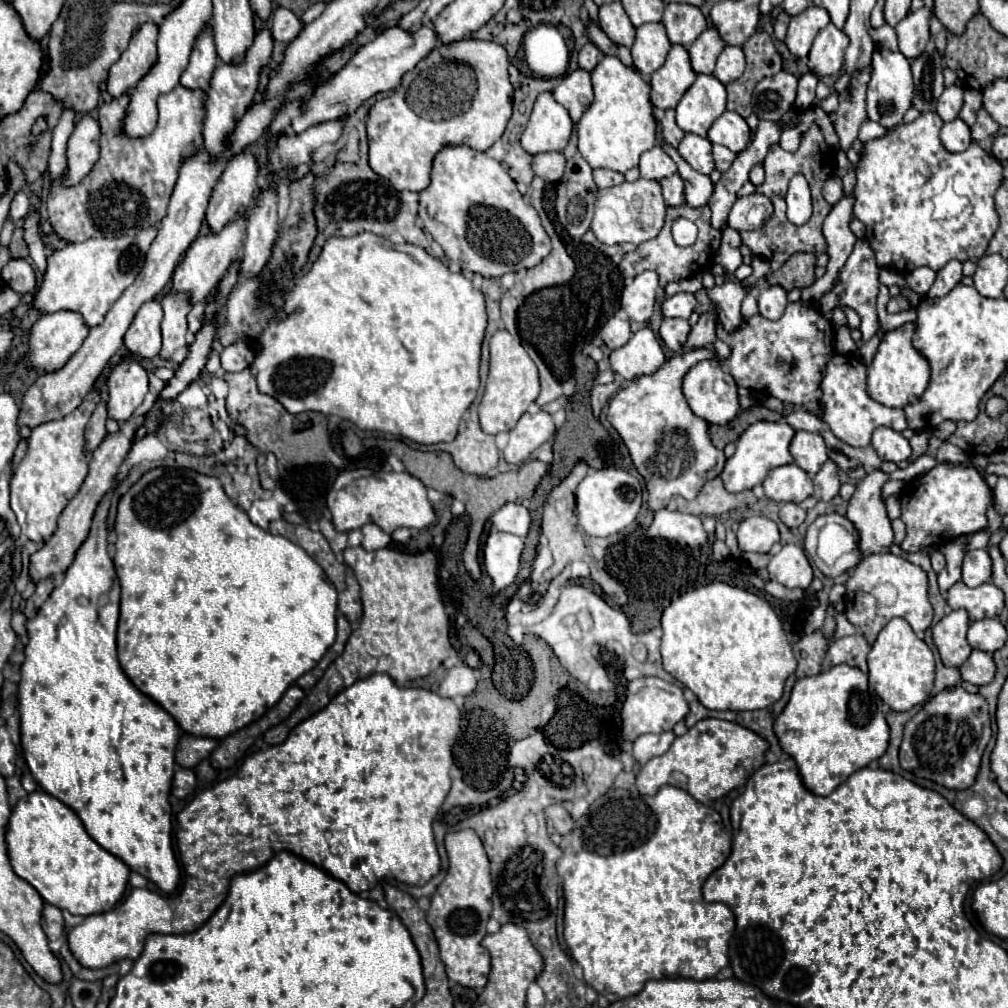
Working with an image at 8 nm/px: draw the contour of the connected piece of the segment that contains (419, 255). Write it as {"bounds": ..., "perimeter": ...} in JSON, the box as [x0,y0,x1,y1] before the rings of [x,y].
{"bounds":[254,232,488,444],"perimeter":[[[362,232],[350,238],[328,238],[312,270],[296,282],[290,294],[286,294],[284,316],[272,320],[264,330],[264,336],[260,336],[256,342],[254,370],[256,370],[258,390],[274,396],[292,414],[298,414],[304,410],[316,410],[322,414],[336,414],[356,424],[360,430],[390,432],[390,434],[410,438],[418,444],[452,442],[458,434],[458,426],[464,412],[470,408],[470,404],[478,394],[478,386],[480,386],[478,360],[480,360],[480,344],[486,332],[486,322],[488,322],[488,314],[486,314],[484,294],[476,290],[472,282],[462,274],[450,272],[448,266],[444,266],[434,256],[430,256],[424,248],[408,242],[392,244],[388,238],[382,238],[370,232]]]}

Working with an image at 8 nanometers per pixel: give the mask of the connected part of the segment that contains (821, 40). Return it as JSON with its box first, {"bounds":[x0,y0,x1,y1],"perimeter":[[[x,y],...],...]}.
{"bounds":[808,24,848,76],"perimeter":[[[828,24],[824,30],[818,32],[812,50],[808,66],[816,76],[838,76],[844,66],[844,50],[848,46],[846,34],[836,28],[834,24]]]}

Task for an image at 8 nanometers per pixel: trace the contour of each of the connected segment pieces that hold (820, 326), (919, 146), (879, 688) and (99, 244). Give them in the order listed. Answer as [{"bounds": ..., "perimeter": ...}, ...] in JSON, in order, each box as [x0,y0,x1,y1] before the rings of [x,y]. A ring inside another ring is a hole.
[{"bounds":[716,302,834,406],"perimeter":[[[792,302],[778,320],[766,320],[756,314],[746,318],[744,324],[728,334],[718,324],[716,334],[724,340],[732,354],[728,360],[720,360],[724,372],[732,374],[738,386],[748,390],[776,396],[782,402],[794,406],[810,406],[822,396],[820,384],[826,372],[826,362],[834,356],[834,332],[832,324],[820,314],[818,306],[812,302]]]},{"bounds":[852,112,1004,274],"perimeter":[[[924,112],[914,122],[898,124],[896,128],[888,130],[886,136],[864,142],[864,150],[856,166],[852,216],[864,222],[864,238],[874,250],[878,266],[898,270],[898,274],[908,274],[918,266],[940,270],[950,260],[978,262],[986,254],[986,246],[998,228],[994,194],[1004,182],[1002,164],[976,142],[972,142],[964,152],[948,152],[940,142],[940,128],[940,116],[936,112]]]},{"bounds":[868,618,934,712],"perimeter":[[[894,618],[884,626],[868,654],[868,668],[870,688],[896,712],[904,712],[914,708],[916,704],[924,704],[934,688],[932,650],[914,634],[914,630],[910,630],[910,624],[902,618]]]},{"bounds":[30,226,158,328],"perimeter":[[[158,226],[146,228],[136,236],[120,236],[120,238],[90,238],[86,242],[66,244],[64,248],[52,250],[48,256],[46,274],[42,276],[42,284],[38,292],[32,296],[30,308],[52,314],[58,310],[74,310],[82,314],[88,328],[98,326],[104,320],[108,308],[120,298],[120,294],[134,282],[138,270],[144,264],[146,250],[150,248]]]}]

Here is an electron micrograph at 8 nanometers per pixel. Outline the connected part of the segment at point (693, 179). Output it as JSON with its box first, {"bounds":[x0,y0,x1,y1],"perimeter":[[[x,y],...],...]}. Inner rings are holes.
{"bounds":[658,126,714,208],"perimeter":[[[658,126],[658,142],[660,142],[660,146],[670,154],[670,158],[672,158],[672,160],[676,162],[676,166],[678,166],[678,172],[680,172],[684,184],[686,184],[686,190],[684,190],[684,194],[686,194],[686,204],[688,204],[688,206],[694,206],[694,208],[704,206],[704,204],[712,198],[712,192],[714,192],[714,184],[712,184],[710,176],[704,176],[704,174],[698,174],[696,170],[692,170],[692,168],[680,158],[680,154],[676,152],[676,148],[666,146],[666,144],[662,142],[662,138],[660,138],[660,126]]]}

